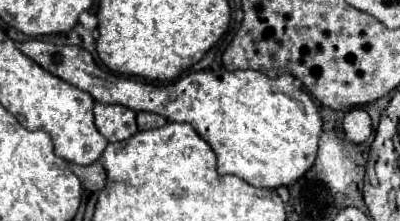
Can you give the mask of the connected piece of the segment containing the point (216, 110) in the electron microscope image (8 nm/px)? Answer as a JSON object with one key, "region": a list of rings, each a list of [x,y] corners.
{"region":[[[31,39],[19,49],[55,77],[87,91],[99,103],[117,103],[133,111],[151,111],[169,121],[189,123],[215,151],[217,171],[237,175],[259,189],[277,189],[297,183],[315,163],[323,119],[307,91],[295,85],[293,75],[269,79],[265,73],[200,70],[177,81],[149,83],[103,71],[91,53],[75,45],[55,45]]]}

